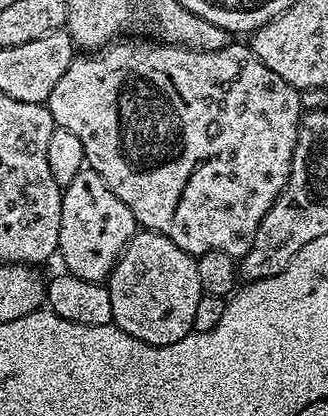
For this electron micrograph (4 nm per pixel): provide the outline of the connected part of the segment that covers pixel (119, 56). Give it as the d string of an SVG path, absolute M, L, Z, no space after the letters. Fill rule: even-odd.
M120 38L110 44L105 45L98 50L88 51L86 54L76 55L71 61L69 70L65 70L65 74L61 74L57 86L53 86L53 94L49 94L46 106L53 114L56 128L64 128L65 130L73 130L73 134L81 142L81 146L85 149L85 158L87 159L86 167L92 168L97 174L101 174L101 178L105 178L105 186L109 186L109 190L113 190L113 194L117 194L117 198L121 198L121 202L125 202L125 206L129 206L129 210L133 210L133 218L136 225L140 229L156 232L165 238L169 238L169 242L177 242L177 246L181 246L181 250L185 250L191 256L198 258L201 254L209 254L209 250L221 250L221 254L229 254L236 258L242 258L249 250L249 246L253 246L253 234L257 234L257 226L261 226L261 218L265 218L265 214L269 214L269 206L273 206L273 202L281 194L281 190L287 185L287 179L291 173L291 163L293 162L293 150L297 146L297 130L299 129L299 119L302 118L305 111L305 105L299 101L301 96L300 89L289 86L289 82L285 82L285 78L277 78L277 74L273 74L273 70L269 70L269 66L265 66L265 62L261 62L253 53L246 43L238 44L232 42L226 44L224 48L219 50L209 50L208 52L198 52L192 48L184 48L177 44L165 44L162 42L152 42L147 38L139 38L143 40L127 40L131 38Z

